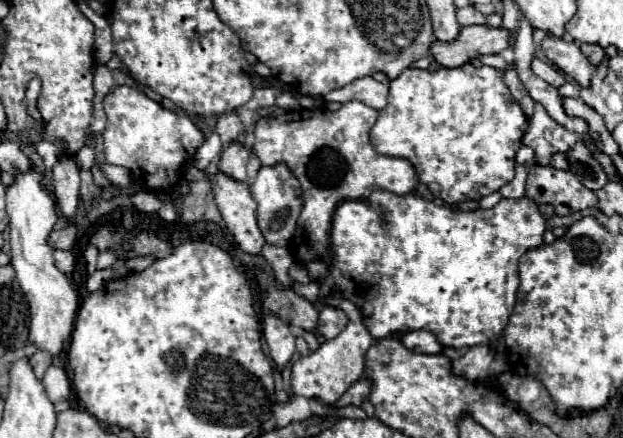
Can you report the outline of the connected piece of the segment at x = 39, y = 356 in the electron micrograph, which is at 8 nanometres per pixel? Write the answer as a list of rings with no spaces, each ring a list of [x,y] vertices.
[[[37,351],[31,359],[29,359],[31,367],[33,367],[33,373],[37,379],[43,379],[43,373],[47,371],[47,367],[51,365],[51,359],[49,355],[45,355],[45,351]]]

